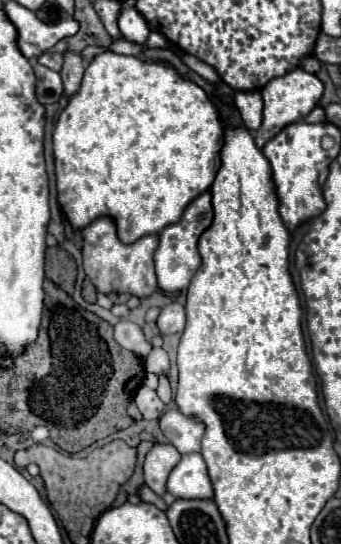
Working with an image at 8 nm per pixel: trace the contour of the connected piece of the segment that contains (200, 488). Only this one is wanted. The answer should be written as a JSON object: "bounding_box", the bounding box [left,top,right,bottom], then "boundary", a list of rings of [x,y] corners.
{"bounding_box":[167,454,213,498],"boundary":[[[185,454],[167,480],[167,490],[175,498],[213,498],[213,486],[201,454]]]}

